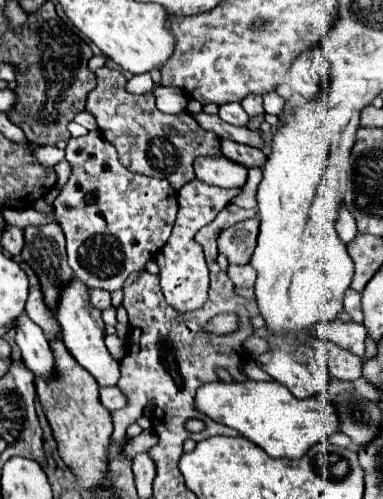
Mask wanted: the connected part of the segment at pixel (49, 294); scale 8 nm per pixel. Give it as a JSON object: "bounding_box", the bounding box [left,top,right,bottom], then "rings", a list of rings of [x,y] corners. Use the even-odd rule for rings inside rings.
{"bounding_box":[21,222,75,314],"rings":[[[51,222],[51,224],[37,224],[37,226],[27,226],[25,228],[25,246],[21,250],[21,258],[33,268],[33,272],[39,278],[41,284],[41,292],[45,298],[45,304],[49,306],[51,312],[57,314],[59,308],[59,298],[61,292],[65,290],[65,286],[75,278],[73,270],[67,264],[67,252],[65,252],[65,236],[63,230],[59,228],[59,224]]]}

